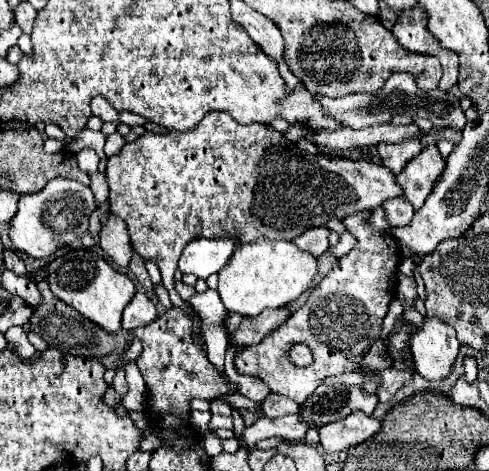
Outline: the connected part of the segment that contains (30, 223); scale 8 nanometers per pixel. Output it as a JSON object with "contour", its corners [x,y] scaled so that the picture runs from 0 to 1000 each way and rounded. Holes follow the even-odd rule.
{"contour":[[[110,378],[102,382],[90,403],[74,412],[49,412],[37,429],[37,450],[20,467],[20,510],[29,518],[33,535],[45,535],[61,548],[90,548],[110,539],[123,522],[135,522],[147,514],[147,505],[160,505],[168,493],[180,488],[180,463],[192,450],[196,429],[192,412],[180,395],[168,386],[143,382],[143,378]],[[135,425],[135,429],[131,429]],[[102,429],[119,429],[119,454],[106,463],[102,454],[90,454]]]}

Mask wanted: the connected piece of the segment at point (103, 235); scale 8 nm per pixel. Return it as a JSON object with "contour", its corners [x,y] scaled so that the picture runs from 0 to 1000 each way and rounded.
{"contour":[[[225,454],[217,476],[204,488],[204,522],[209,531],[233,552],[233,561],[241,565],[262,565],[262,552],[270,544],[270,518],[266,518],[266,501],[262,501],[262,484],[258,476]]]}

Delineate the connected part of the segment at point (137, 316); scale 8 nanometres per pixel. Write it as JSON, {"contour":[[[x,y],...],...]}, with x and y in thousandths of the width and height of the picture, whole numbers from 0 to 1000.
{"contour":[[[278,620],[278,628],[270,633],[270,645],[262,645],[262,654],[254,658],[249,696],[274,701],[274,696],[315,684],[319,675],[323,675],[323,658],[319,658],[315,641],[294,620]]]}

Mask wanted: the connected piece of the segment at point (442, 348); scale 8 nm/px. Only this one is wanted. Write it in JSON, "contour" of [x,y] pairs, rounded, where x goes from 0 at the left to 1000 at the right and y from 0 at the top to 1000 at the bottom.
{"contour":[[[867,671],[863,692],[843,701],[838,743],[847,781],[875,807],[904,807],[920,794],[941,726],[928,696],[904,675]]]}

